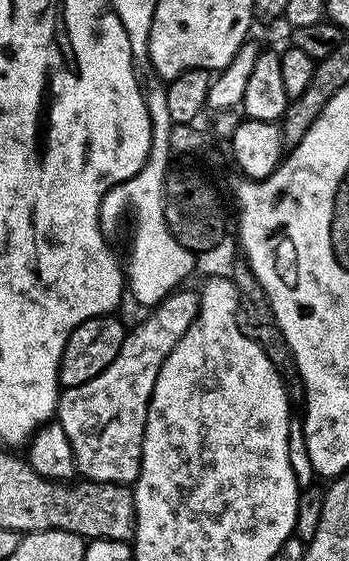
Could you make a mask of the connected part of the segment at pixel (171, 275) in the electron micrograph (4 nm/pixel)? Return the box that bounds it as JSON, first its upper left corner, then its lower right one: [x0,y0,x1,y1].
[103,69,196,309]

